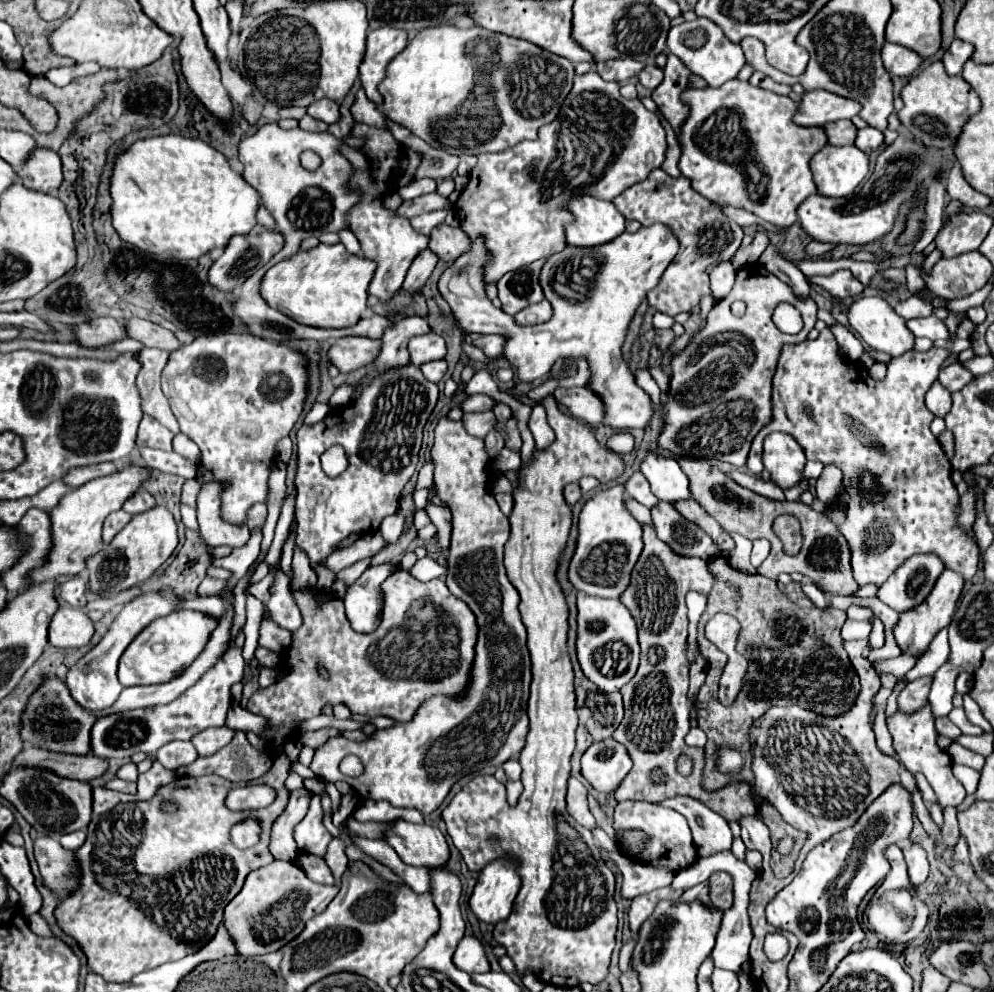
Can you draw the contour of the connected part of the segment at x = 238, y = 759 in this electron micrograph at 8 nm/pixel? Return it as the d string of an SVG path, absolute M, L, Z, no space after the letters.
M236 732L232 742L224 748L220 748L214 756L202 758L198 756L196 762L192 762L186 768L178 768L178 776L204 776L204 774L216 774L230 782L250 782L260 776L264 776L272 768L272 758L268 754L260 754L254 750L244 732Z

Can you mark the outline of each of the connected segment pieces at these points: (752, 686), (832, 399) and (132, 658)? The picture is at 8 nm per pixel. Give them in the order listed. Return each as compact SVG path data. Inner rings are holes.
M722 556L710 562L710 570L714 570L716 574L716 584L708 598L708 606L700 618L696 638L700 652L708 662L708 672L696 700L696 710L698 726L704 728L708 736L708 742L704 746L704 758L708 760L702 774L702 788L720 790L734 782L734 778L718 774L714 770L712 754L718 746L726 744L742 752L750 752L750 726L772 706L796 704L822 716L840 716L854 706L860 692L860 680L850 666L850 660L842 646L840 628L846 620L844 610L818 610L812 600L800 590L798 582L780 584L760 574L742 574L738 570L732 570ZM728 582L732 582L732 586L728 586ZM712 610L724 610L726 614L738 618L742 624L736 650L738 654L748 658L750 666L746 682L732 706L722 706L718 702L718 680L726 664L726 654L712 646L712 642L708 642L704 636L704 624L712 618ZM844 662L848 664L850 672L846 674L846 688L840 688L840 678L844 678L840 670Z
M824 328L816 340L804 340L800 344L788 344L782 348L778 370L774 374L774 392L780 396L780 400L772 398L778 410L772 410L772 420L756 434L746 466L754 475L764 470L762 440L770 432L780 430L792 434L798 440L808 460L818 460L824 466L834 464L842 470L844 488L850 496L842 534L850 546L850 566L860 586L882 586L906 558L920 552L936 552L946 562L946 568L958 570L966 580L970 580L978 570L978 546L968 538L968 532L964 534L962 526L956 524L960 496L950 478L952 464L946 458L938 438L930 432L934 414L924 406L924 394L938 378L940 366L948 356L950 350L946 348L930 348L928 352L910 350L890 362L888 376L882 382L874 382L862 362L842 358L838 344L828 328ZM862 470L872 474L876 482L876 492L872 496L862 496Z
M176 610L174 614L152 622L138 638L126 648L120 658L118 666L118 680L122 686L150 686L150 684L164 684L178 678L206 648L218 620L194 612L194 610Z

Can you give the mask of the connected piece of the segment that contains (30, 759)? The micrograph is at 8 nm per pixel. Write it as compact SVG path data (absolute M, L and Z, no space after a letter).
M24 748L14 760L14 766L16 764L42 766L74 780L94 780L108 772L108 760L104 758L94 758L92 754L84 754L84 756L58 754L42 748Z

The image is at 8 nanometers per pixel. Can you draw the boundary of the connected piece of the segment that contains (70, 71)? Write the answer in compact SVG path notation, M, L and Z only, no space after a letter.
M86 62L86 64L76 64L76 66L70 66L70 68L52 68L46 72L46 78L54 84L54 86L66 86L70 84L74 78L78 76L86 76L86 74L94 74L98 72L102 66L96 64L96 62Z

